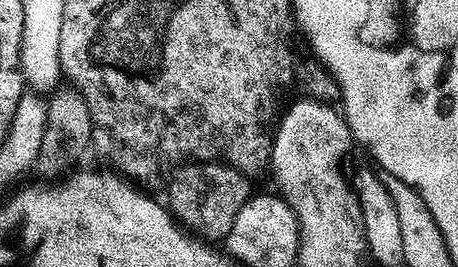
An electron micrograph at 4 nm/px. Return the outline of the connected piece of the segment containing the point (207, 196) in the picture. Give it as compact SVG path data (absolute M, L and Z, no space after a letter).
M189 161L175 168L167 183L167 206L189 230L208 241L227 240L238 209L254 194L249 176L223 161Z

